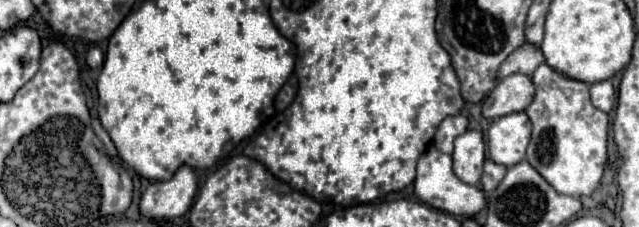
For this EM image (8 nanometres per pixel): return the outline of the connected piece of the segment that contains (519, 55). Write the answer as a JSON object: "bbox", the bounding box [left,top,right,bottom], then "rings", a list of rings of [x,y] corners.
{"bbox":[495,44,543,80],"rings":[[[525,44],[519,50],[515,50],[513,54],[509,54],[507,62],[503,62],[503,66],[499,66],[499,74],[495,78],[501,80],[501,78],[507,78],[509,74],[515,74],[515,72],[531,76],[541,62],[543,62],[541,50],[533,48],[531,44]]]}

